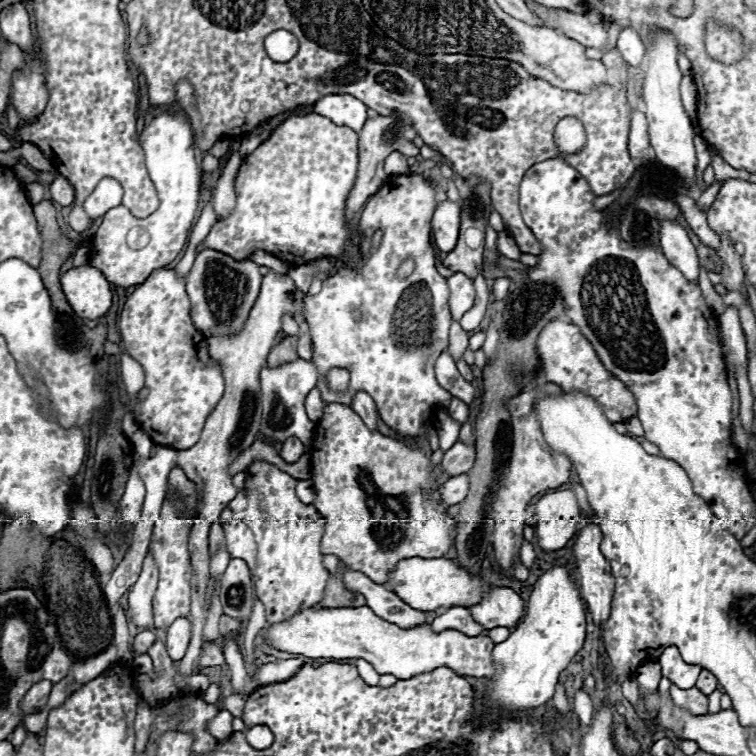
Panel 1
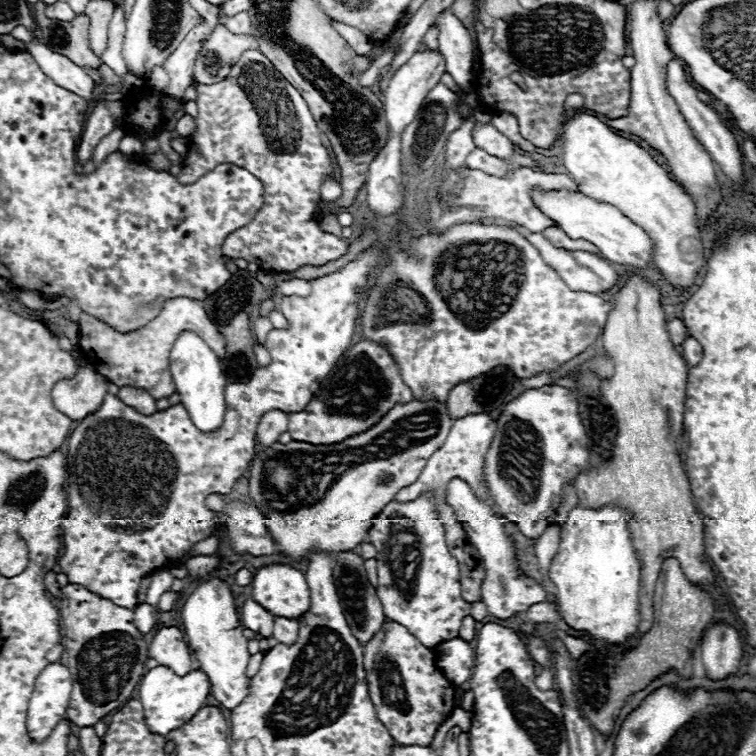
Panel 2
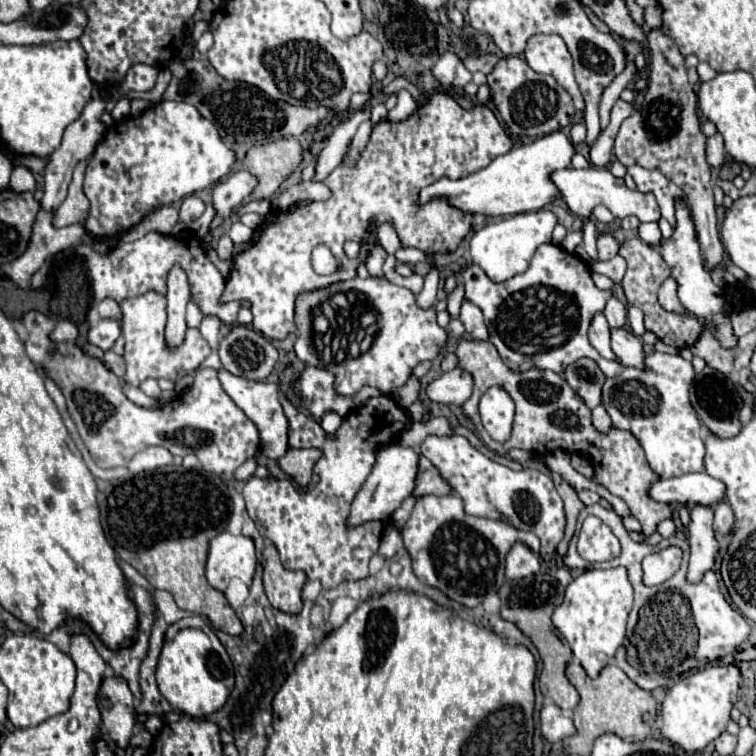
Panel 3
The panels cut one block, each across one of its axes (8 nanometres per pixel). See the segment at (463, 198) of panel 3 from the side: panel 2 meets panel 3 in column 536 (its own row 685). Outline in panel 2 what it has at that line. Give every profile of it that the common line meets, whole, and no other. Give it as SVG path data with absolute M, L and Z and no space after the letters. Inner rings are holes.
M158 666L158 668L152 668L148 674L144 674L138 686L138 700L142 702L142 708L144 708L144 720L150 732L162 734L162 736L190 722L192 716L206 704L208 694L210 694L210 680L202 670L192 670L190 674L180 678L172 670Z

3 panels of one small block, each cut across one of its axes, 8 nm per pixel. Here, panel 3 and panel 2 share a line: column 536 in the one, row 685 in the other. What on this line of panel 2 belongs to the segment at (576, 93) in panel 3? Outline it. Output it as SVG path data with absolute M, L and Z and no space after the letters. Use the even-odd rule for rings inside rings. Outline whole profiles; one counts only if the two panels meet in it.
M62 662L46 666L36 678L34 692L28 706L26 728L36 742L50 736L50 730L66 718L72 694L72 674Z

